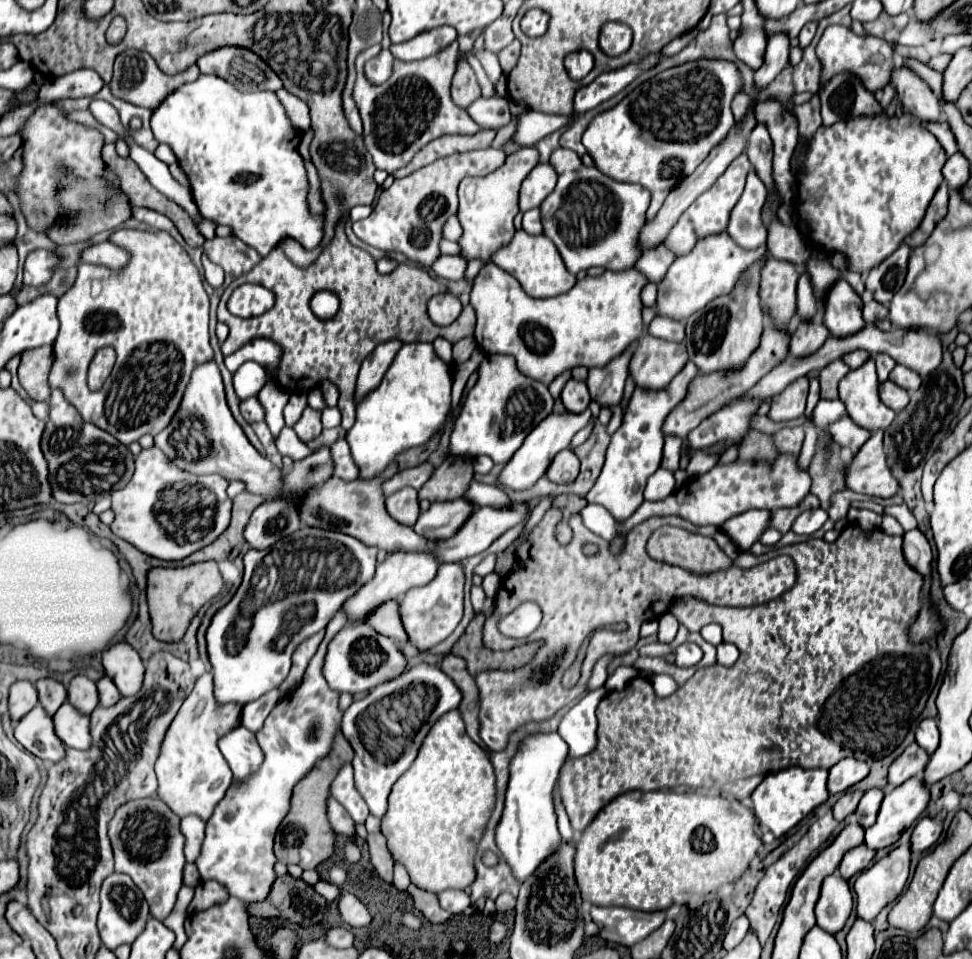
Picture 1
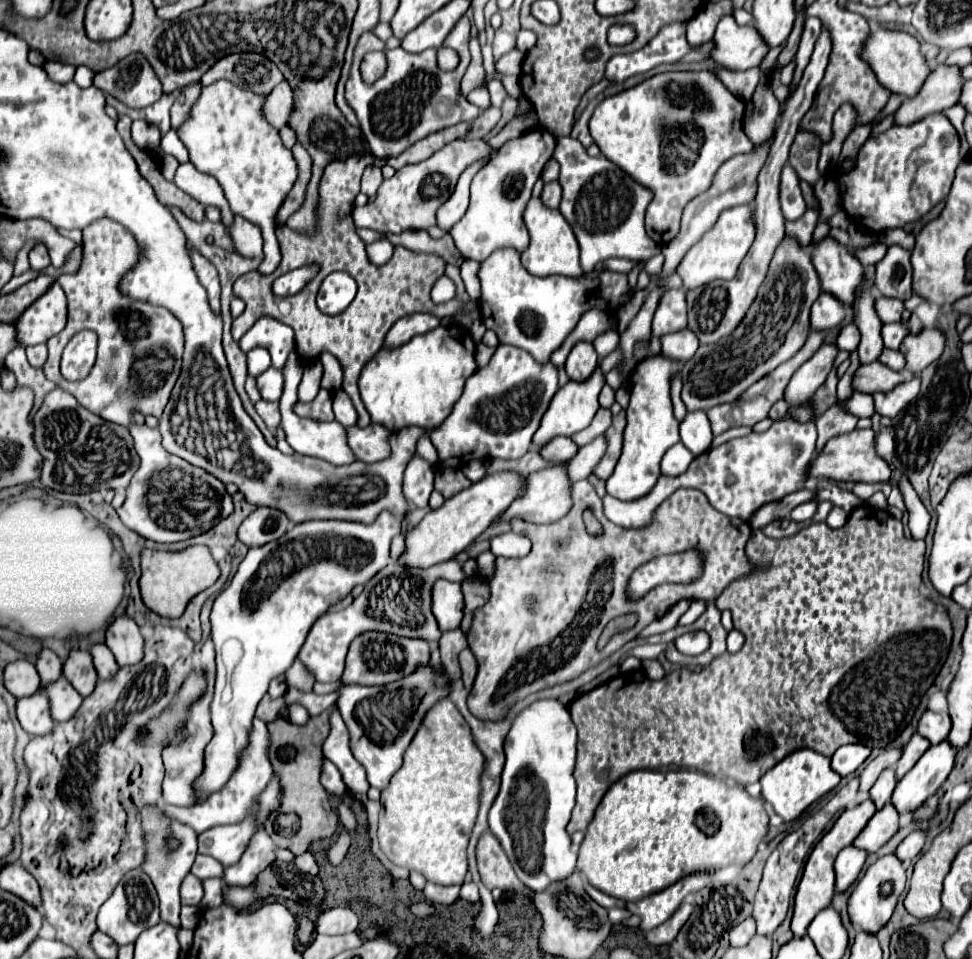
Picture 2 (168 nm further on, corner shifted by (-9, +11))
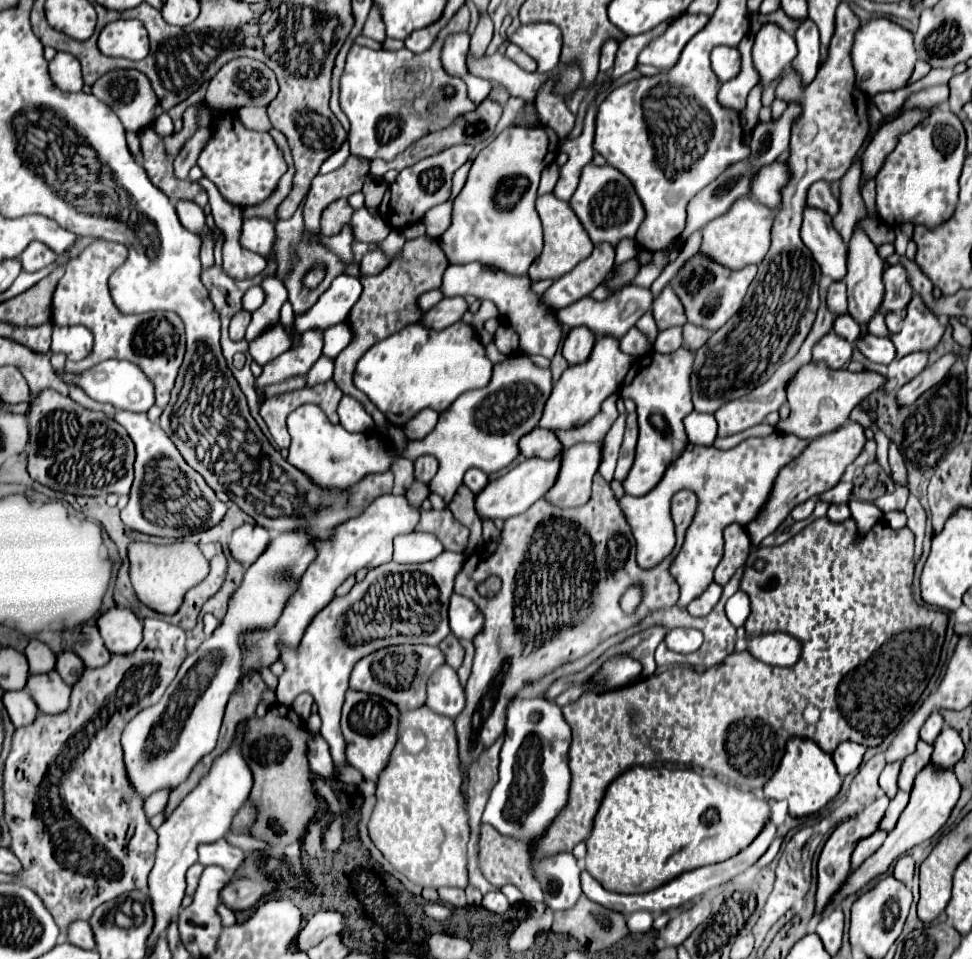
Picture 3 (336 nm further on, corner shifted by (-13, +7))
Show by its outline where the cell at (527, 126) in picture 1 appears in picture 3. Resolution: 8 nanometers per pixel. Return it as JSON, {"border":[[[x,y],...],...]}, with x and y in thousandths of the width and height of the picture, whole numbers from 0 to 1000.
{"border":[[[481,167],[467,180],[465,186],[464,204],[462,206],[463,209],[466,209],[473,201],[475,195],[477,194],[481,184],[481,178],[486,173],[486,168],[487,167]]]}

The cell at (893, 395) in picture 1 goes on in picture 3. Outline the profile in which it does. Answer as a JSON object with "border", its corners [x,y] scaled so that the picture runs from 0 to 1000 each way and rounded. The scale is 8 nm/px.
{"border":[[[833,376],[825,381],[809,399],[813,435],[805,441],[798,441],[796,447],[802,452],[815,452],[823,458],[837,458],[848,452],[854,452],[856,447],[868,443],[874,435],[874,429],[909,399],[912,399],[912,393],[899,387],[887,387],[887,389],[874,389],[872,385],[858,387],[846,376],[842,379]]]}

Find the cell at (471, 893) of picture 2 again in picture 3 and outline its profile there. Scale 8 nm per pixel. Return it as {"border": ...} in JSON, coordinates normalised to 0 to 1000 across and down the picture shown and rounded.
{"border":[[[506,929],[496,937],[496,946],[500,946],[506,952],[521,952],[525,948],[525,942],[516,929]]]}

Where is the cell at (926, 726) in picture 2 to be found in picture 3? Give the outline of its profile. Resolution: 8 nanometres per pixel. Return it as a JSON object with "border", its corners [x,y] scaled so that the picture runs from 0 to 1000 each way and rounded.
{"border":[[[961,741],[961,743],[955,748],[955,752],[951,754],[951,758],[949,758],[949,762],[947,762],[947,771],[959,777],[959,775],[963,773],[963,769],[965,769],[965,764],[967,764],[969,758],[971,758],[971,750],[969,750],[969,746],[967,746],[965,741]]]}

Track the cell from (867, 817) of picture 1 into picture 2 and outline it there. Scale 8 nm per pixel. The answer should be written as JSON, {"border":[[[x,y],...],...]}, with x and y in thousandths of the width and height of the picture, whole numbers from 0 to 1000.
{"border":[[[909,802],[909,806],[903,810],[899,821],[895,823],[895,833],[899,835],[901,844],[907,844],[916,835],[916,829],[918,829],[920,821],[922,821],[920,802]]]}

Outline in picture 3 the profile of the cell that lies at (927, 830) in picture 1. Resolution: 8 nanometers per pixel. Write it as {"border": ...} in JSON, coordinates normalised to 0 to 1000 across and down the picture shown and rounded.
{"border":[[[930,892],[924,896],[922,904],[920,904],[920,914],[924,919],[928,919],[930,923],[936,923],[938,921],[938,914],[940,914],[940,896]]]}

